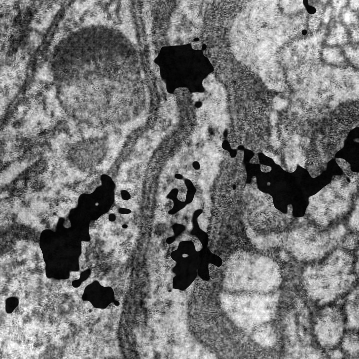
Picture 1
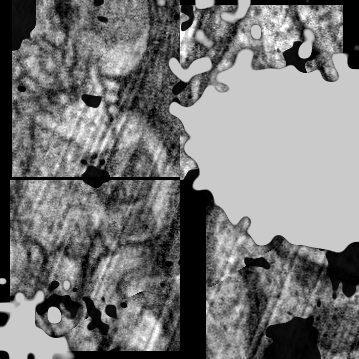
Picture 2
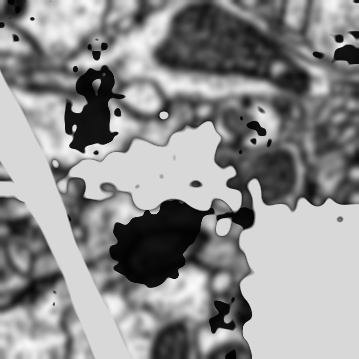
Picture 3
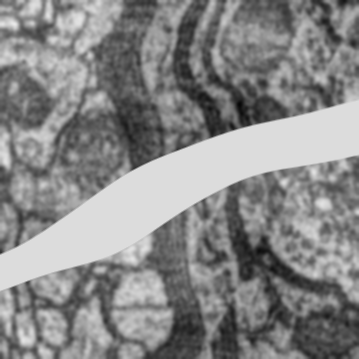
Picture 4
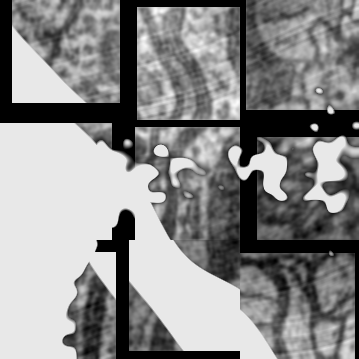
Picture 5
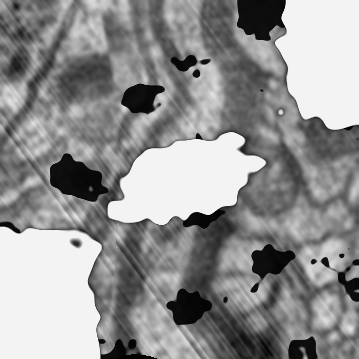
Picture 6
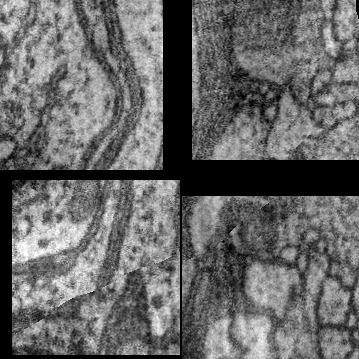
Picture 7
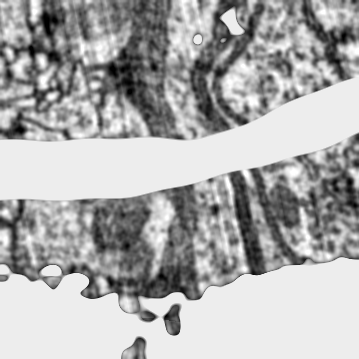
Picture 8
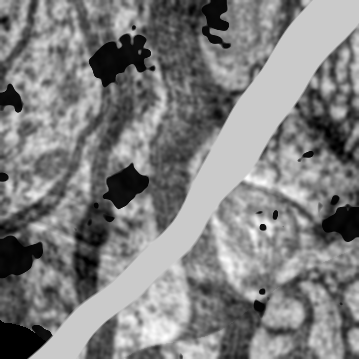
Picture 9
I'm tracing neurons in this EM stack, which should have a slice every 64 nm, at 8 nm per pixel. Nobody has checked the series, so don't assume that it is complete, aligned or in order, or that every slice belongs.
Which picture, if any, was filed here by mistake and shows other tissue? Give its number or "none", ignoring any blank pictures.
3

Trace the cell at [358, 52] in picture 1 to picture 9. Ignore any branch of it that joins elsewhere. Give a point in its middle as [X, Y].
[329, 86]

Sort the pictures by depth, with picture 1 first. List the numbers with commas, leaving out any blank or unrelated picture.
1, 6, 4, 5, 9, 2, 8, 7

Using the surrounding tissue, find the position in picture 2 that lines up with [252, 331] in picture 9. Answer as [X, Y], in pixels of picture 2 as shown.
[156, 313]

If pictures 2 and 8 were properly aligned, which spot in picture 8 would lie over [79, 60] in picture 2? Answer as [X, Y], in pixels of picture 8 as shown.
[66, 59]

